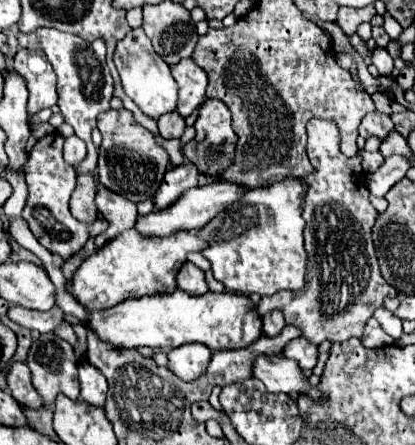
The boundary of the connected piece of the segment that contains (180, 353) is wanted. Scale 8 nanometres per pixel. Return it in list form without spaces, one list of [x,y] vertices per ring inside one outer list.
[[[195,343],[195,345],[181,345],[167,353],[169,357],[169,371],[177,375],[181,381],[199,379],[205,373],[205,367],[211,359],[211,349]]]

